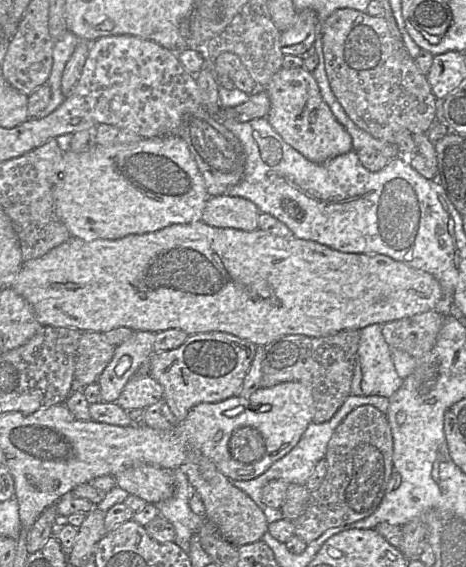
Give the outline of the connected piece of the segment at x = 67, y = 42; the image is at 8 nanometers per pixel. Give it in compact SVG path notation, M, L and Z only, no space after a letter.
M68 29L65 31L61 38L55 41L52 54L52 69L46 82L51 90L51 98L46 108L43 109L39 115L34 118L42 118L50 115L64 101L65 96L61 91L61 78L66 63L70 59L79 41L79 37L77 37L77 35Z

